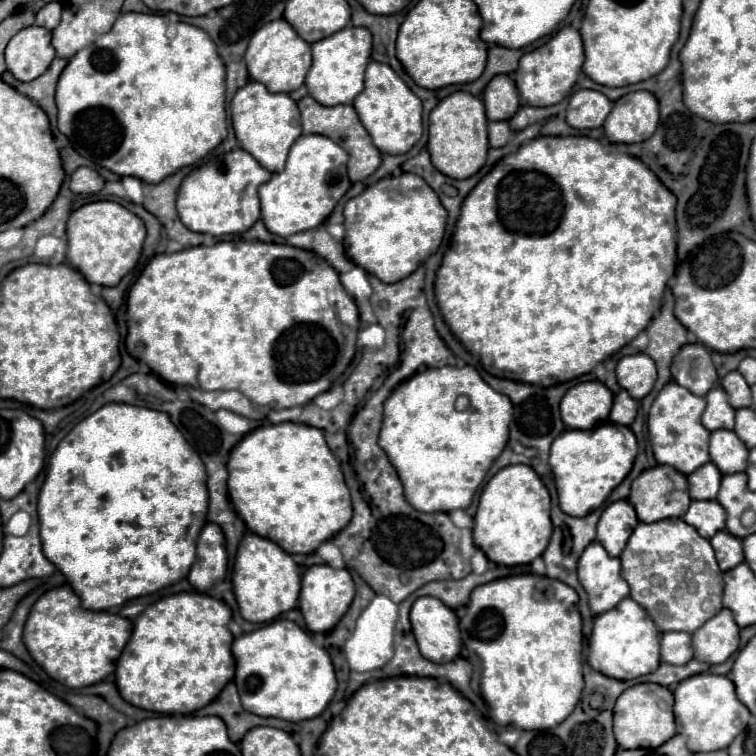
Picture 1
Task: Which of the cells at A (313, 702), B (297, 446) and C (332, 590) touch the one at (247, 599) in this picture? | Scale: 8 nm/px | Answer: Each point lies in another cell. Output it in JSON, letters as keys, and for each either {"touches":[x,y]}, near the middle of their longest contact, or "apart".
{"A":{"touches":[272,620]},"B":{"touches":[272,541]},"C":{"touches":[300,588]}}

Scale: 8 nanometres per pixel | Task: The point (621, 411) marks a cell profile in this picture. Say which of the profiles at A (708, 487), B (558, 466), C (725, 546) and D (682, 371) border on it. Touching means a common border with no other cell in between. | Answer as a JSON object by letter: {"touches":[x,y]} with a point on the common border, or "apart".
{"A":"apart","B":{"touches":[618,424]},"C":"apart","D":"apart"}

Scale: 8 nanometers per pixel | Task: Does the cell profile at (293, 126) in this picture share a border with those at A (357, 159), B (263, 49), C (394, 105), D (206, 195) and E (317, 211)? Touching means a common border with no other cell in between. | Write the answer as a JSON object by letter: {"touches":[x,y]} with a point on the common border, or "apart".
{"A":{"touches":[300,117]},"B":{"touches":[266,87]},"C":"apart","D":{"touches":[255,158]},"E":{"touches":[287,155]}}

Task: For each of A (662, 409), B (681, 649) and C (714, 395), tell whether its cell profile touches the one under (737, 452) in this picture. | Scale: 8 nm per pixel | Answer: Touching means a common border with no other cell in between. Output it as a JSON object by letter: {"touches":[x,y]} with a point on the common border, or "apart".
{"A":{"touches":[707,446]},"B":"apart","C":{"touches":[722,428]}}

